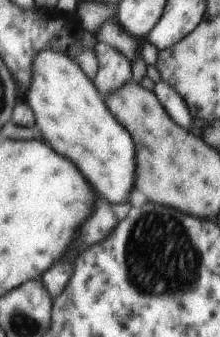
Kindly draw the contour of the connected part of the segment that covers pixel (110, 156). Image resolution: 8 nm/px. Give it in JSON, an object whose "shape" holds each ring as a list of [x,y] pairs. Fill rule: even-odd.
{"shape":[[[42,50],[34,62],[34,70],[35,82],[24,93],[23,100],[29,102],[43,140],[59,154],[73,159],[100,197],[111,204],[127,204],[137,168],[131,134],[113,118],[91,78],[65,52]]]}

